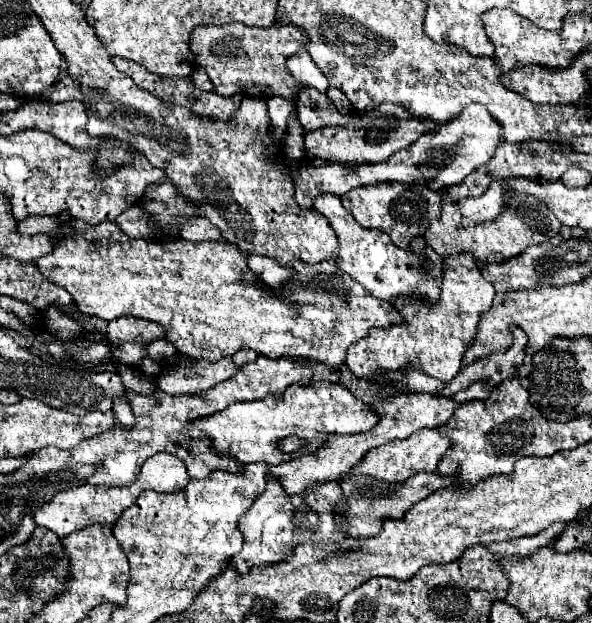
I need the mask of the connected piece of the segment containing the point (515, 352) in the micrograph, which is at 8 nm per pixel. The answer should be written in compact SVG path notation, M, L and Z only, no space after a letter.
M512 328L514 334L514 344L510 346L508 352L492 354L486 358L480 358L476 364L470 364L468 368L463 368L457 376L446 384L446 388L438 394L442 396L454 396L458 390L468 388L474 380L488 380L488 384L500 384L506 378L512 378L516 374L516 366L524 362L524 346L528 338L520 328Z

